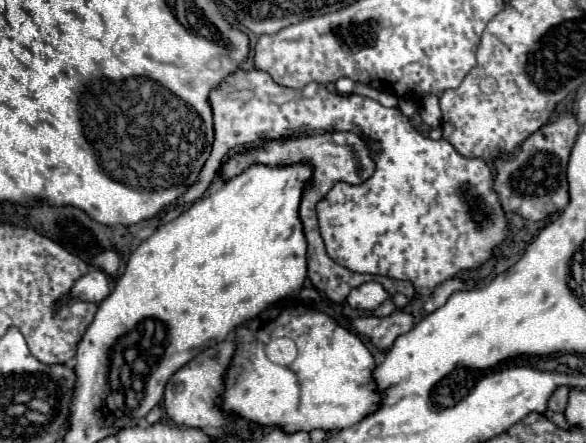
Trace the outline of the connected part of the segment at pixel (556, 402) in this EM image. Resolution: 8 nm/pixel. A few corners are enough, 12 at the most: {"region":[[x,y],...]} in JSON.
{"region":[[558,387],[548,401],[548,409],[564,413],[568,387]]}

